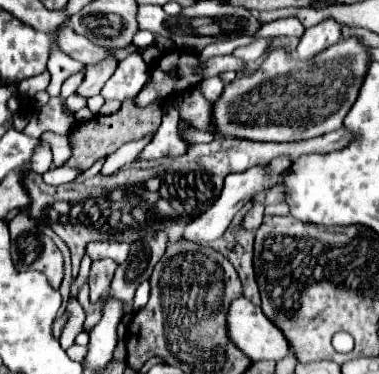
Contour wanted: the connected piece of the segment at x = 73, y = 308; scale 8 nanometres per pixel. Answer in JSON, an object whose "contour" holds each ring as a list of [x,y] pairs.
{"contour":[[[70,295],[68,303],[66,303],[66,325],[62,327],[62,335],[60,335],[60,343],[64,345],[64,349],[68,349],[74,343],[74,337],[83,331],[83,323],[86,317],[80,301]]]}

